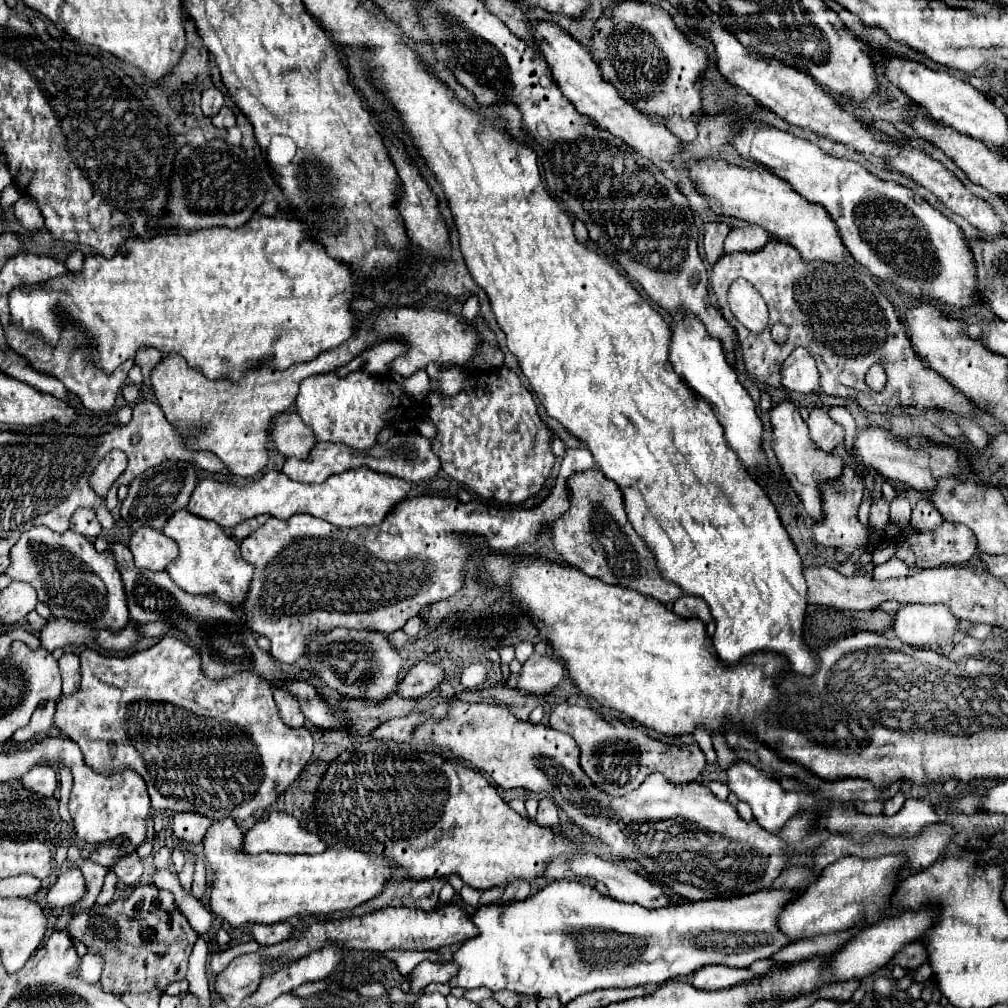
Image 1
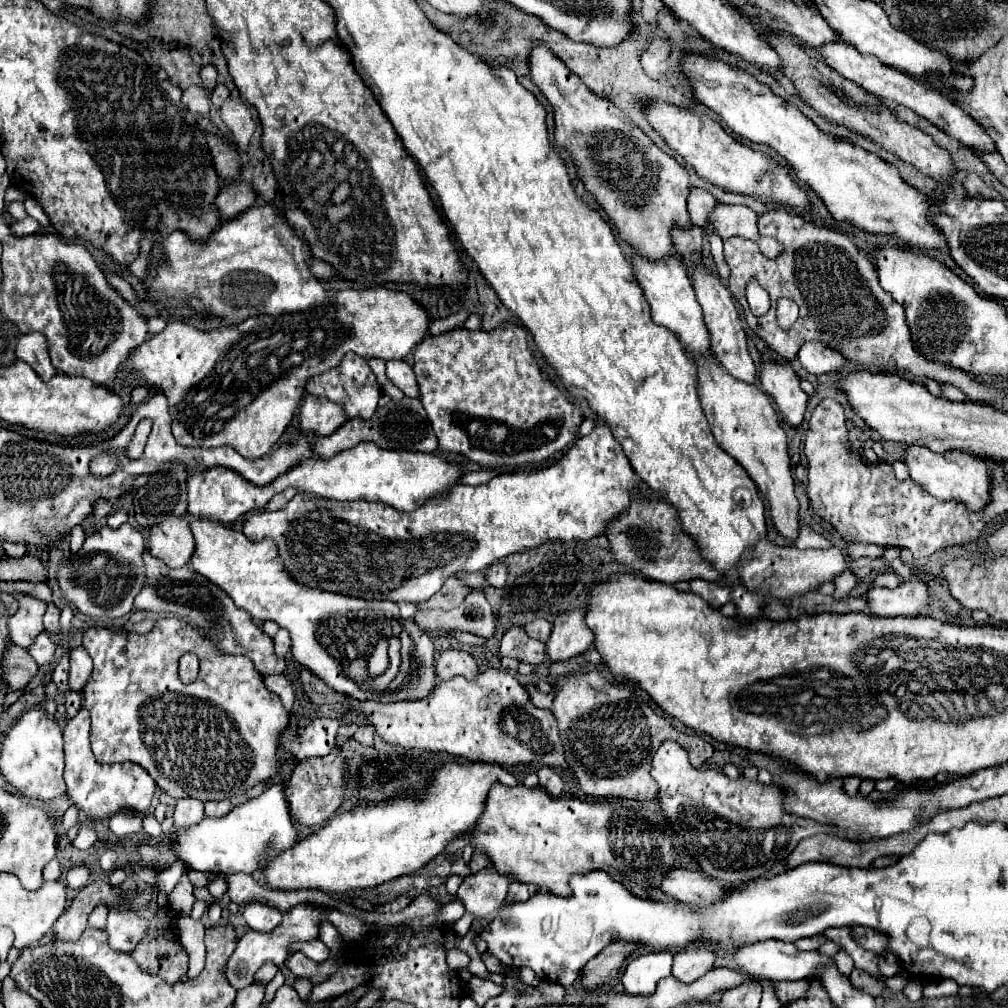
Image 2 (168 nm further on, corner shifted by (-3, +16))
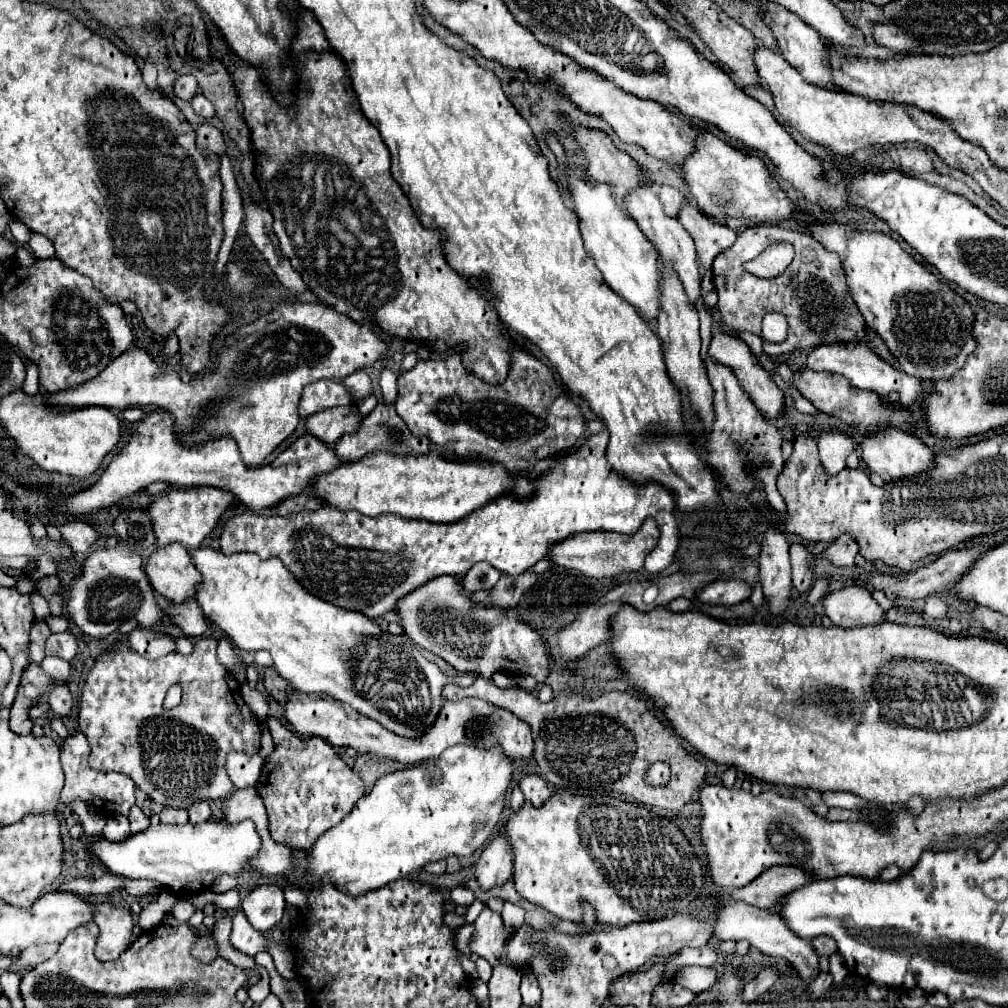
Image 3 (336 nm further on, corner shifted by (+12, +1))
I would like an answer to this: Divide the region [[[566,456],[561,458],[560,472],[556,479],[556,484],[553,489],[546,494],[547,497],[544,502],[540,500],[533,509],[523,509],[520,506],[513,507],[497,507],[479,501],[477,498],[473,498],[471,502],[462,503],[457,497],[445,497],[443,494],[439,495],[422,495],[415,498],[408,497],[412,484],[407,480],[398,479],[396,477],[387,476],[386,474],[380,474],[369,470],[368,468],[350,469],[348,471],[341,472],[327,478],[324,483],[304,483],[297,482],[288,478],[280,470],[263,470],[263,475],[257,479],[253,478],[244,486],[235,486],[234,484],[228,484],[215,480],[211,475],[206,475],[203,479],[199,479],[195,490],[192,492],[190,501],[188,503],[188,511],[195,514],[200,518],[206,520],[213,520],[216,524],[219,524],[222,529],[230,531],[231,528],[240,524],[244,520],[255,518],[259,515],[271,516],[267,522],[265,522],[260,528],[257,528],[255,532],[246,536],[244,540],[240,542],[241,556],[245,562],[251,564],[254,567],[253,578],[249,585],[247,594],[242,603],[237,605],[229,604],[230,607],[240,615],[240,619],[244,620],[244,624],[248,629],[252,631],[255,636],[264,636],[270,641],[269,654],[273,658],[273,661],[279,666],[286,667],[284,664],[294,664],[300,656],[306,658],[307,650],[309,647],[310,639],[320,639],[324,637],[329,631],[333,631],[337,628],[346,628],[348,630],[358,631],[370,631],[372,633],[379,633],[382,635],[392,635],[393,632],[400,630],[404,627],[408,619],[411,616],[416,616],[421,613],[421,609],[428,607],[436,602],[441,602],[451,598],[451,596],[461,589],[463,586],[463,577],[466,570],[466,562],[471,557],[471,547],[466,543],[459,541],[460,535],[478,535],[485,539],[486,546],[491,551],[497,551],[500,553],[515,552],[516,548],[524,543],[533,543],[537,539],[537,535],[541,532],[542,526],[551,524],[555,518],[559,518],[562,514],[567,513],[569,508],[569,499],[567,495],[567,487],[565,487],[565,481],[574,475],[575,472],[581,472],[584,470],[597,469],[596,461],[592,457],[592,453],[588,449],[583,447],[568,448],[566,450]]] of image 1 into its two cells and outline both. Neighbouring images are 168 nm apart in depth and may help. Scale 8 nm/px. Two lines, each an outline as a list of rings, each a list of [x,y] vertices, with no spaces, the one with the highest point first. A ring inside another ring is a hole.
[[[585,446],[568,448],[565,455],[561,458],[556,484],[544,496],[546,500],[540,500],[533,509],[497,507],[477,498],[464,504],[457,497],[439,494],[406,497],[376,526],[337,528],[310,514],[294,514],[288,520],[271,517],[240,542],[242,559],[254,567],[253,578],[244,601],[229,605],[253,635],[268,638],[270,657],[282,667],[286,667],[284,664],[294,664],[300,656],[306,658],[310,639],[320,639],[337,628],[392,635],[404,627],[411,616],[419,615],[421,609],[451,598],[461,589],[471,547],[459,541],[460,535],[480,536],[491,551],[515,552],[522,544],[535,542],[542,526],[567,513],[569,499],[565,481],[575,472],[597,469],[597,465]]]
[[[368,468],[350,469],[330,476],[319,484],[291,480],[280,470],[263,470],[262,473],[261,477],[253,478],[244,486],[220,482],[211,475],[206,475],[199,479],[187,509],[195,516],[213,520],[227,531],[255,516],[268,515],[288,520],[294,514],[310,514],[337,528],[356,528],[380,525],[392,508],[408,497],[412,488],[407,480],[380,474]]]

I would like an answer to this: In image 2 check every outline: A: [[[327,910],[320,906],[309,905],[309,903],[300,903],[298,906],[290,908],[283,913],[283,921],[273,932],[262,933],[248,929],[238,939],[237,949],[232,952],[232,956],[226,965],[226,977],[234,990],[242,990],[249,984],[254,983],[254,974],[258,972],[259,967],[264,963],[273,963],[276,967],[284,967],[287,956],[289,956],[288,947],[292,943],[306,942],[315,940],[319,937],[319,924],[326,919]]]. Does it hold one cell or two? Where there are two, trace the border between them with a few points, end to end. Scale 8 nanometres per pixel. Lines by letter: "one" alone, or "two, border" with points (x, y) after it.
A: one

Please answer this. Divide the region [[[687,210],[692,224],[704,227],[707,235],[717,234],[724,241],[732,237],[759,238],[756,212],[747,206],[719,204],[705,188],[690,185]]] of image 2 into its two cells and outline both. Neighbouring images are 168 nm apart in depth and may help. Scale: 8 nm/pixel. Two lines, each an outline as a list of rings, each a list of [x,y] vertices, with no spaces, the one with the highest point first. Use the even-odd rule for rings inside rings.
[[[690,185],[687,197],[687,210],[692,224],[704,227],[707,224],[707,218],[711,215],[713,208],[717,205],[716,199],[705,188]]]
[[[717,203],[707,218],[704,233],[717,234],[724,241],[732,237],[757,241],[759,238],[757,220],[758,214],[747,206]]]

